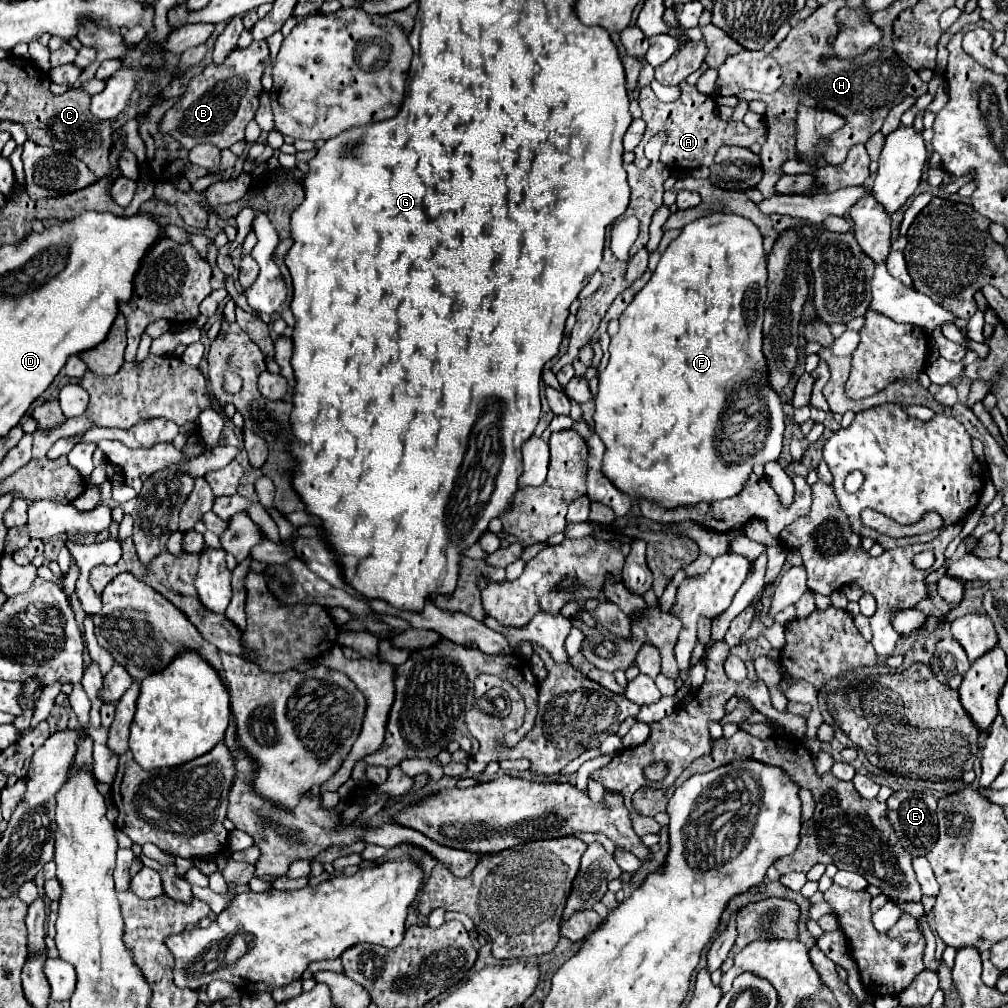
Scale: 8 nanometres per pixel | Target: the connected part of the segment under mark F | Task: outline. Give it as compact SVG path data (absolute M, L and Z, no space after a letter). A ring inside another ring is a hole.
M714 213L708 217L702 217L690 225L686 225L680 235L668 245L668 249L662 253L662 259L652 273L650 281L634 295L632 303L624 309L620 317L620 331L616 337L610 341L610 361L608 367L600 373L598 377L598 395L596 395L596 413L594 413L594 423L596 423L596 433L606 445L604 453L604 463L602 471L610 481L624 491L630 497L646 497L662 503L668 509L674 509L678 505L694 505L700 501L720 501L726 497L734 497L736 493L742 491L746 477L752 473L752 467L756 463L768 463L780 457L782 451L782 435L784 435L784 411L780 405L780 397L766 387L766 361L762 355L762 319L764 319L764 303L766 303L766 281L768 281L768 269L766 269L766 251L762 243L762 235L758 233L758 227L746 219L738 217L734 213ZM750 379L758 379L758 385L762 385L762 397L766 397L766 407L768 407L768 429L766 429L766 439L764 443L756 447L754 453L738 453L738 459L726 459L718 449L716 449L716 433L720 427L720 421L724 417L722 405L726 405L726 393L730 389L738 389L740 383L746 383Z

